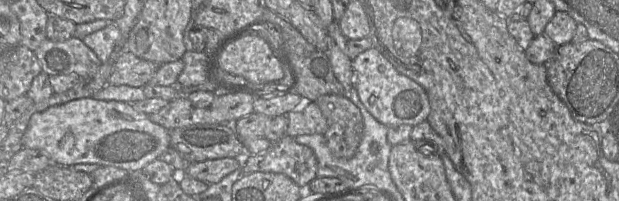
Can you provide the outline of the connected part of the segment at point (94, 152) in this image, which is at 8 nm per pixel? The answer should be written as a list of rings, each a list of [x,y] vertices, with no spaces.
[[[81,98],[35,113],[23,135],[22,145],[25,148],[40,150],[52,163],[59,166],[96,164],[118,167],[128,172],[141,172],[148,163],[157,159],[170,147],[170,132],[151,122],[148,115],[135,110],[131,103]]]

